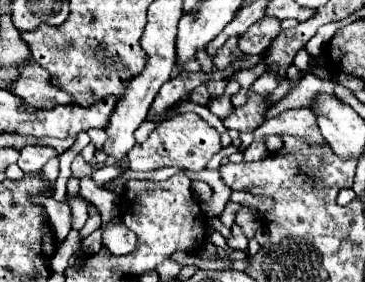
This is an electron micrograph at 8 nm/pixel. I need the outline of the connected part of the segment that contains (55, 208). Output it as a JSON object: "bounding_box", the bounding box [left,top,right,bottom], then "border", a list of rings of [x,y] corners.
{"bounding_box":[31,195,70,242],"border":[[[31,195],[31,201],[44,206],[48,213],[49,224],[58,242],[62,242],[70,231],[70,206],[68,201],[58,202],[47,195]]]}

